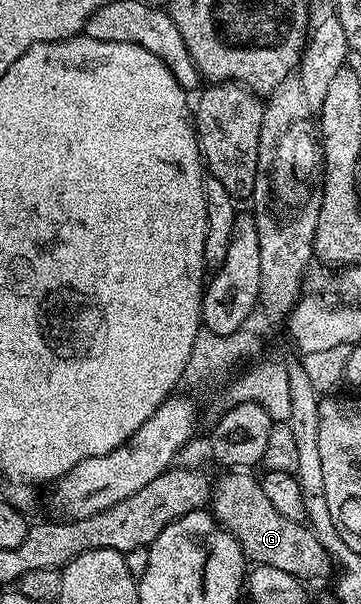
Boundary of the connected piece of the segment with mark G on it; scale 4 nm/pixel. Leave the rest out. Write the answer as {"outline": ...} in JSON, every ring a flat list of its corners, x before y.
{"outline":[[232,470,224,474,214,486,210,504,212,514,223,528,236,537,247,561,276,566,278,570,291,573,300,580,316,580,333,573,332,561,309,525,278,514,256,476,252,477,244,470]]}

